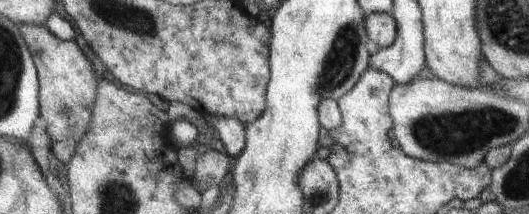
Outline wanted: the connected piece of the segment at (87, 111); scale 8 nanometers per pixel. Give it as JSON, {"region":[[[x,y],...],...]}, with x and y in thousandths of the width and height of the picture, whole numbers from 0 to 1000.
{"region":[[[38,117],[76,364],[76,537],[87,565],[87,617],[100,668],[149,668],[174,598],[176,500],[183,472],[183,379],[176,304],[142,187],[117,187],[91,126]]]}

